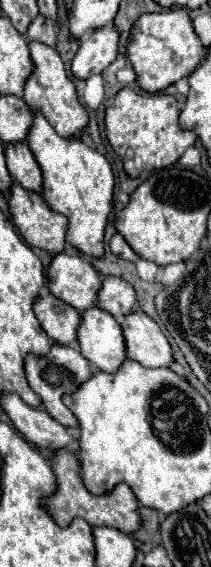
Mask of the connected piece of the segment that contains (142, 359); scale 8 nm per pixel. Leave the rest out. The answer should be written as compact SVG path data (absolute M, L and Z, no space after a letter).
M141 310L125 316L123 334L127 342L127 358L145 368L169 368L173 364L173 350L161 328Z

